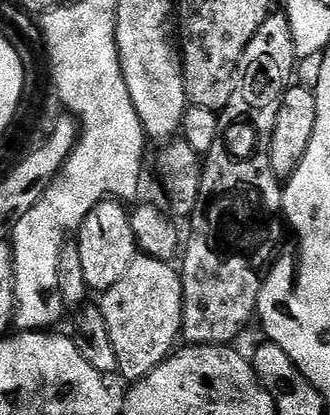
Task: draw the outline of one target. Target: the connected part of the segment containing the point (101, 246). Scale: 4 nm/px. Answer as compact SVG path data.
M105 200L98 203L80 225L78 245L82 256L82 273L86 276L89 291L103 292L114 288L114 284L118 284L118 280L126 276L126 268L130 268L130 264L138 256L134 228L130 228L132 214L128 209L119 200Z

